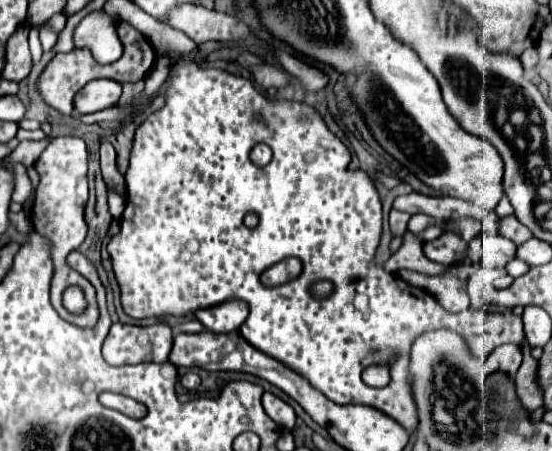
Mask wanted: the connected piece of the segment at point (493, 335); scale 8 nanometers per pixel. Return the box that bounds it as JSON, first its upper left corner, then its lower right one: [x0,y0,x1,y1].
[107,61,523,431]

